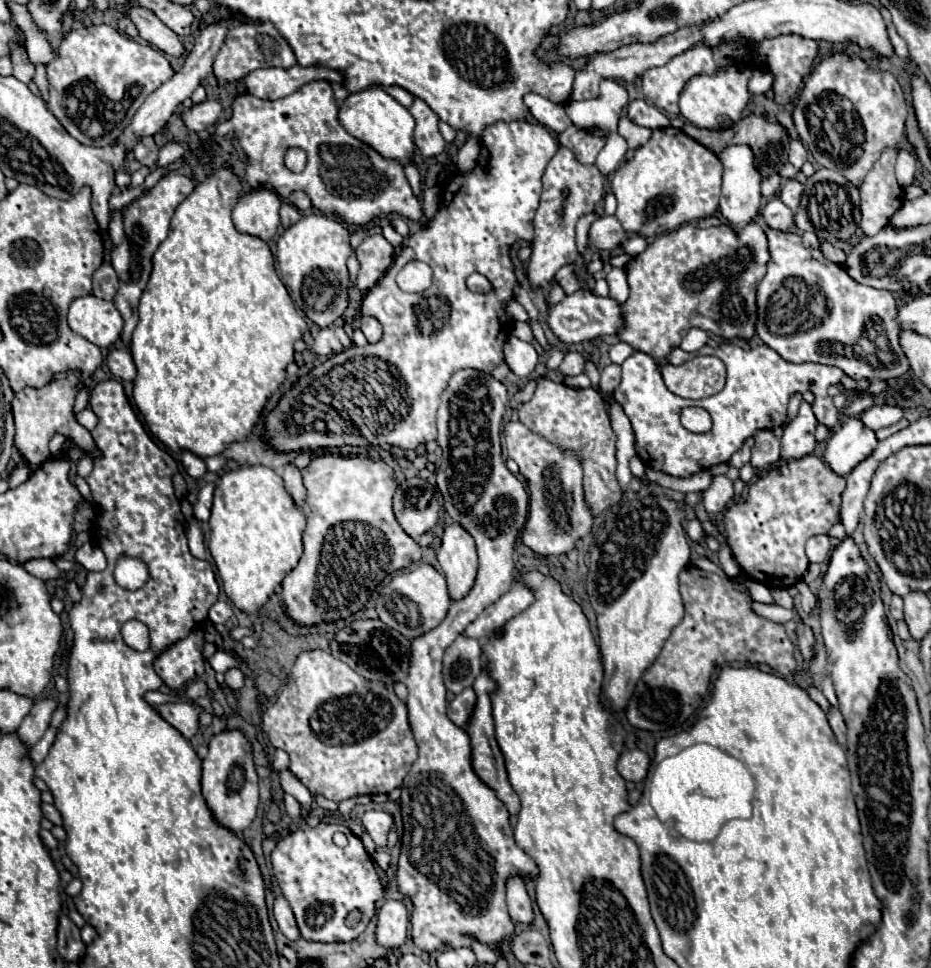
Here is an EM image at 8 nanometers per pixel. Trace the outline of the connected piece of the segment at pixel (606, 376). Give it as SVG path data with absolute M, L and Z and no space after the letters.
M607 365L601 373L601 389L607 393L613 393L621 383L621 365Z

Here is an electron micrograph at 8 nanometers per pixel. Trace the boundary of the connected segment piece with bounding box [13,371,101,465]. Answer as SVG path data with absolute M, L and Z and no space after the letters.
M67 371L67 373L53 375L51 383L47 383L43 387L25 387L15 393L15 399L13 399L13 417L15 417L15 429L17 429L15 447L21 451L21 455L31 465L39 465L49 457L47 445L55 433L69 437L73 443L83 447L89 457L93 457L93 459L101 457L101 451L97 449L89 431L85 427L81 427L75 419L73 403L75 403L77 389L79 389L81 381L83 381L81 371Z

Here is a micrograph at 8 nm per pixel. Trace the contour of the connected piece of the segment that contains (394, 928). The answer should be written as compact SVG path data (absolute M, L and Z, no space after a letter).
M385 901L379 909L377 919L377 941L383 947L399 947L407 939L409 929L409 911L401 901Z

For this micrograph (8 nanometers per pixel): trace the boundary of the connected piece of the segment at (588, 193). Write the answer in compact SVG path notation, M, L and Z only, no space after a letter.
M561 147L545 169L541 205L533 219L535 239L533 239L533 253L527 267L527 275L533 287L549 285L555 273L563 265L573 263L579 257L575 247L575 225L579 217L593 213L595 205L601 199L603 199L603 183L601 183L599 169L595 165L579 163L569 147Z

